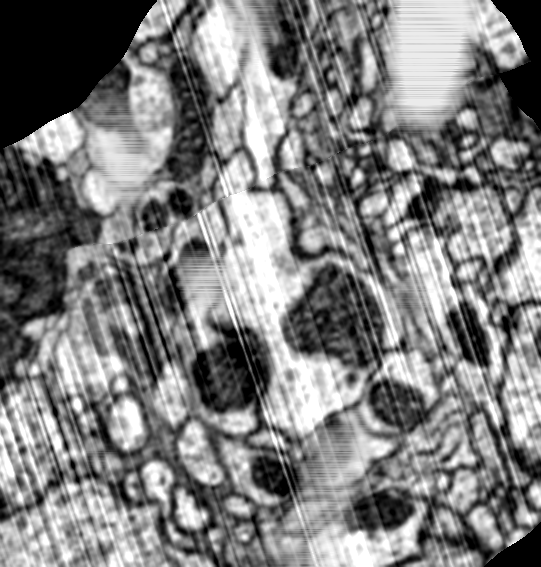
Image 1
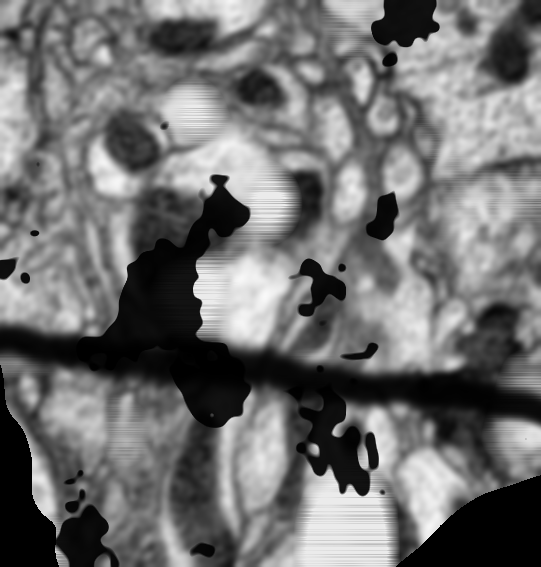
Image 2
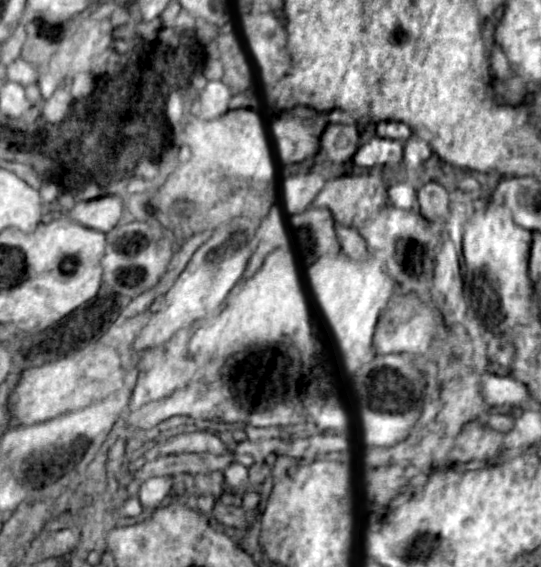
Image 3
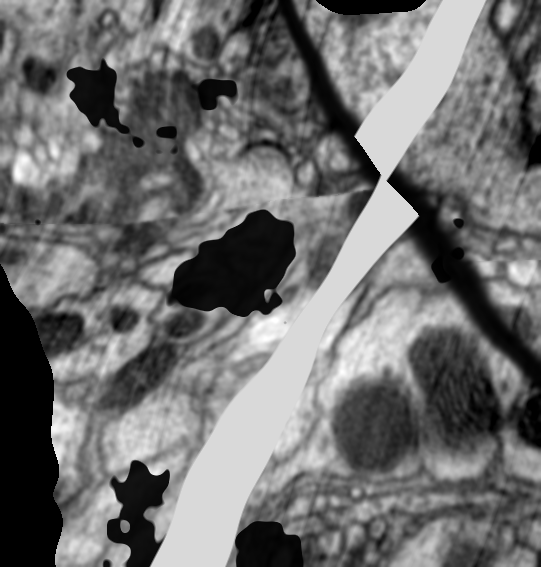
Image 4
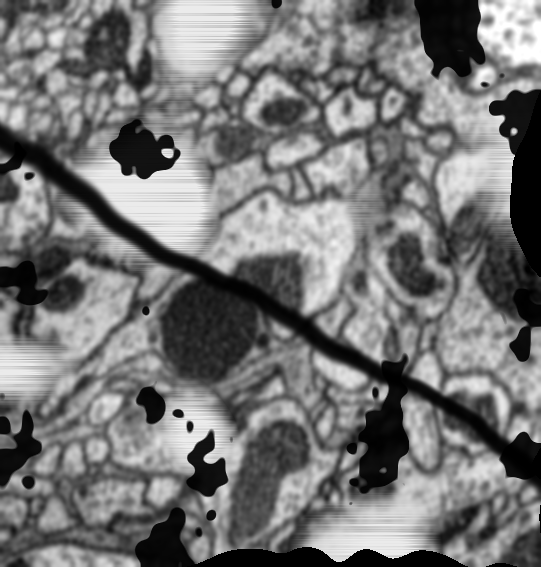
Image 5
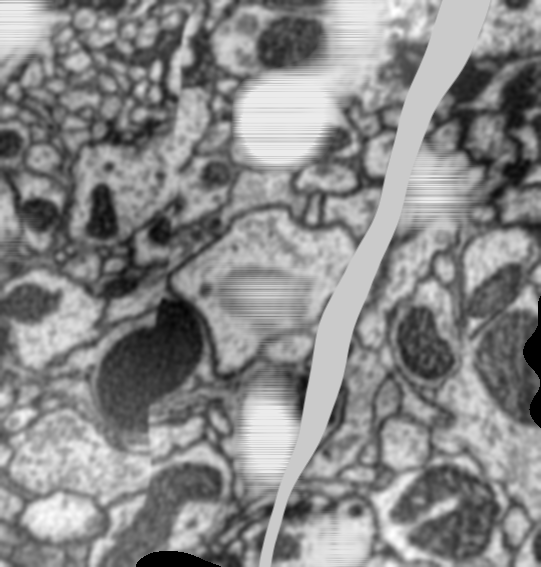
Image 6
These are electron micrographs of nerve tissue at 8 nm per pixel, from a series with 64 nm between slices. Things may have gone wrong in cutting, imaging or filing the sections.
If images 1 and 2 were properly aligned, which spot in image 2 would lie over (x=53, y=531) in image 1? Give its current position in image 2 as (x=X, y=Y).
(x=474, y=134)

